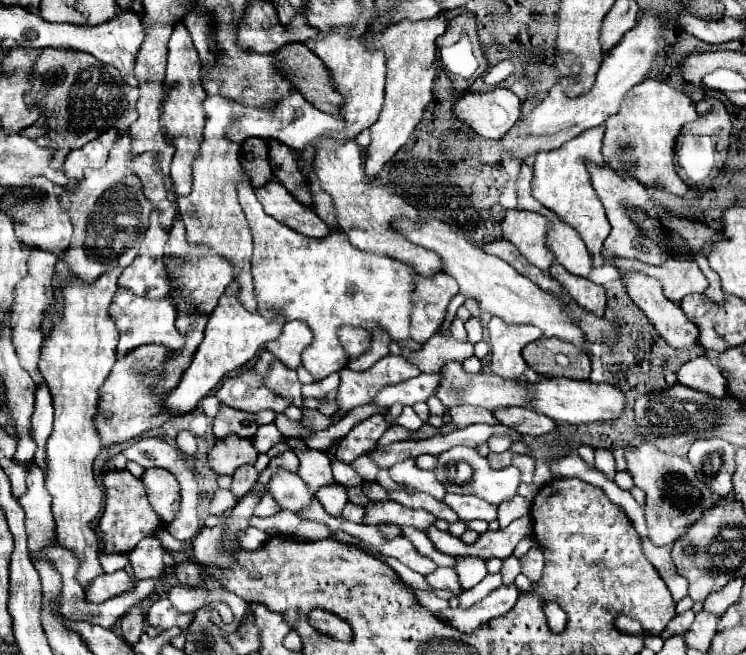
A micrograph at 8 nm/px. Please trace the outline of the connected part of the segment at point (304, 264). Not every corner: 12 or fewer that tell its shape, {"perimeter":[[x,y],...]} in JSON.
{"perimeter":[[311,183],[325,239],[269,217],[239,185],[259,313],[315,339],[303,367],[345,367],[339,327],[410,338],[417,273],[353,247]]}

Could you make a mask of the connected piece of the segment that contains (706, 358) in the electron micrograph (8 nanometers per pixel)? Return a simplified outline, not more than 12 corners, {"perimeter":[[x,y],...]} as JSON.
{"perimeter":[[713,355],[689,359],[677,371],[681,385],[723,397],[727,381]]}

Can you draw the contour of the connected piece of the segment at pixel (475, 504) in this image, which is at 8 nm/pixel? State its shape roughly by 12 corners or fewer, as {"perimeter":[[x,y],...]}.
{"perimeter":[[447,493],[449,505],[461,521],[485,517],[493,521],[497,507],[475,495]]}

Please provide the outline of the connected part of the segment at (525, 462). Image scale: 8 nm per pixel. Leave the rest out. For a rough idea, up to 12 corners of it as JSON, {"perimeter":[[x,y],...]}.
{"perimeter":[[515,455],[513,465],[521,481],[533,481],[535,463],[527,455]]}

